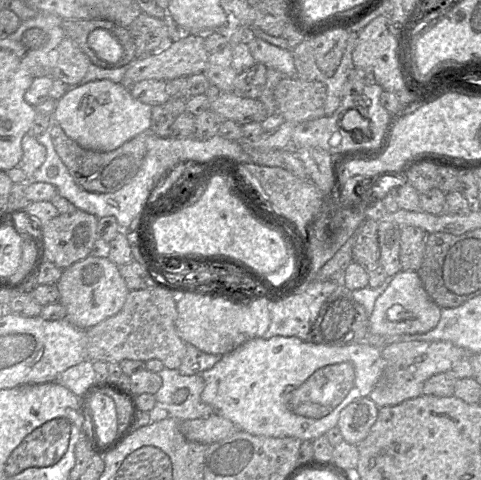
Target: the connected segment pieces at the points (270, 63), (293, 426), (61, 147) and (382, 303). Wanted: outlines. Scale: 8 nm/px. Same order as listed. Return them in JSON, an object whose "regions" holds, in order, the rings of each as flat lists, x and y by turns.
{"regions":[[[258,37,250,40,248,46,256,62,279,71,285,77,296,75,292,49,280,48]],[[274,336,270,339,254,338,248,340,224,356,219,356,219,358,219,361,211,369,199,374,205,382,205,387,201,394,201,401,210,405,216,414,230,420,237,426,238,430,243,430,256,436,292,437,301,441,313,441,325,435,330,429,337,427,340,412,355,400,368,397,384,370,384,358,381,348,364,343,354,343,345,346,314,344,303,341,297,337,284,336]],[[54,122,50,135,70,174,83,189,90,192,110,193,119,190,139,171,147,154,147,133,136,135,112,151,94,151,82,147,57,122]],[[401,270,377,298,369,316,369,332,377,335,424,334,437,326,441,312,424,289,417,271]]]}

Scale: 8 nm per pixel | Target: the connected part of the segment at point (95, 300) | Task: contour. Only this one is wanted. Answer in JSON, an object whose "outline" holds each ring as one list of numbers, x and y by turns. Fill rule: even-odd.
{"outline":[[92,255,63,269,56,285,60,293,59,302,67,311,66,320,81,330,87,330,117,314,130,292,117,264,108,257]]}

